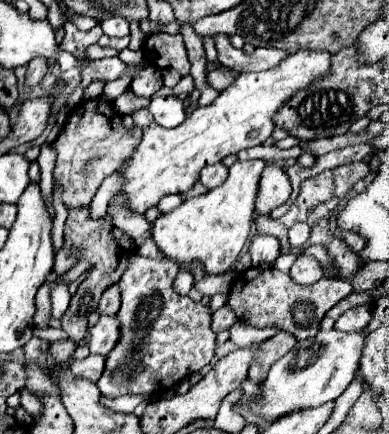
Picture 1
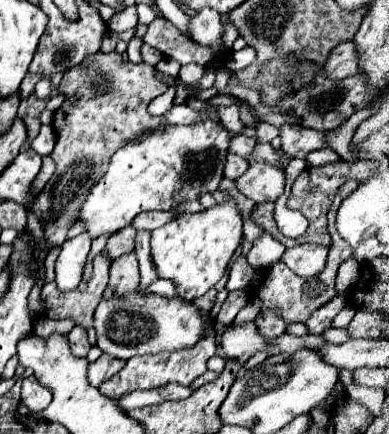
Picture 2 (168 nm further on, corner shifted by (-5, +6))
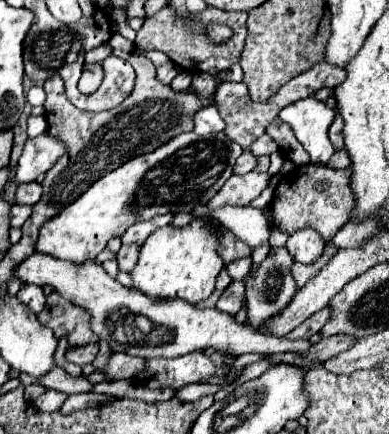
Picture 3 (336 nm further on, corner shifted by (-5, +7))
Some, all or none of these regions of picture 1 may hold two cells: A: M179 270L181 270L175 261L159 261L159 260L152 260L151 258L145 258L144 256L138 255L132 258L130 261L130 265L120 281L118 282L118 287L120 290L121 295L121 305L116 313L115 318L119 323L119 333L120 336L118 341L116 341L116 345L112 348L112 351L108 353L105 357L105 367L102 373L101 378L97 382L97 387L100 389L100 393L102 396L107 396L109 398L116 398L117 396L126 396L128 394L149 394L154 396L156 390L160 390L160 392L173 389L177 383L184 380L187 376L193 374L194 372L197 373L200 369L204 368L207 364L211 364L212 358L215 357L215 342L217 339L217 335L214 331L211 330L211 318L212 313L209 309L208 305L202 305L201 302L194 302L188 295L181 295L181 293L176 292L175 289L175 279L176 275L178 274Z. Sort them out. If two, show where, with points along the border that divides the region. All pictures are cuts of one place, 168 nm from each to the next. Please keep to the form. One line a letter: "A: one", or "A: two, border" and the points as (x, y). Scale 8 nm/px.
A: one

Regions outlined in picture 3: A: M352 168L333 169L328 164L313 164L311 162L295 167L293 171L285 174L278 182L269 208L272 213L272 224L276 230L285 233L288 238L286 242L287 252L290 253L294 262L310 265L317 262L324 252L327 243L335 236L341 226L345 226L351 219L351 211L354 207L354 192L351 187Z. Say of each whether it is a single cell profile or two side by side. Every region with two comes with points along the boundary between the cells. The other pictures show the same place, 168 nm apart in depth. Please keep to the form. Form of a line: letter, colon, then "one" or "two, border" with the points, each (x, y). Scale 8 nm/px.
A: two, border (288, 236), (300, 228), (310, 227), (326, 243)

